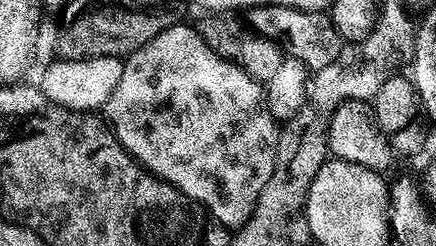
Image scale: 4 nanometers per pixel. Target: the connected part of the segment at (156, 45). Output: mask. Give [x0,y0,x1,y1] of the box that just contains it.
[103,22,279,230]

